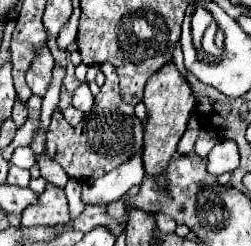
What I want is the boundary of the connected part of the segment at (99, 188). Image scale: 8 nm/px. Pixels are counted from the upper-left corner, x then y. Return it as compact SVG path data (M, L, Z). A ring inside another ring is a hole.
M140 154L134 156L134 160L128 160L126 164L120 164L114 168L114 172L108 172L106 176L86 182L82 186L82 202L88 204L110 204L112 200L118 200L126 192L130 192L134 186L140 186L145 177L142 158Z

